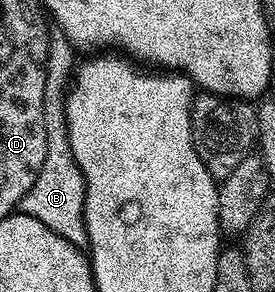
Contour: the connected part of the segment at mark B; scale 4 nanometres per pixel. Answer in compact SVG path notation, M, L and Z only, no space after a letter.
M55 27L49 28L48 54L44 64L46 71L44 126L48 132L46 163L42 163L42 171L38 171L38 179L34 179L34 187L30 187L26 195L22 195L18 209L19 212L46 223L46 227L62 235L62 239L84 247L88 243L88 232L84 226L84 176L72 154L72 148L68 142L68 124L64 121L64 102L77 63L77 50L66 39L63 31Z

